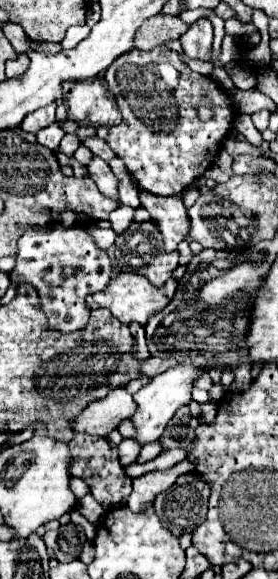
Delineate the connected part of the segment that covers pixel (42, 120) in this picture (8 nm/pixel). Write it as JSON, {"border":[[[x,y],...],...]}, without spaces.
{"border":[[[49,104],[49,106],[45,106],[45,108],[39,108],[39,110],[31,112],[31,114],[27,114],[27,118],[23,118],[21,128],[23,128],[25,132],[37,134],[39,130],[47,128],[47,126],[53,124],[53,122],[55,122],[55,104]]]}

